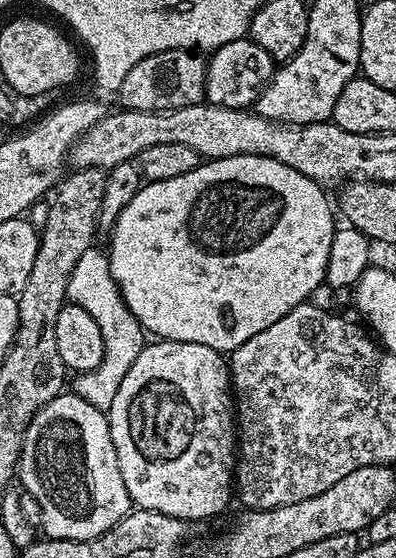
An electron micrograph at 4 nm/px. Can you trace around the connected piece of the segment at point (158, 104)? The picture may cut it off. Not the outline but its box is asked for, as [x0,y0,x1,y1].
[118,49,207,111]

